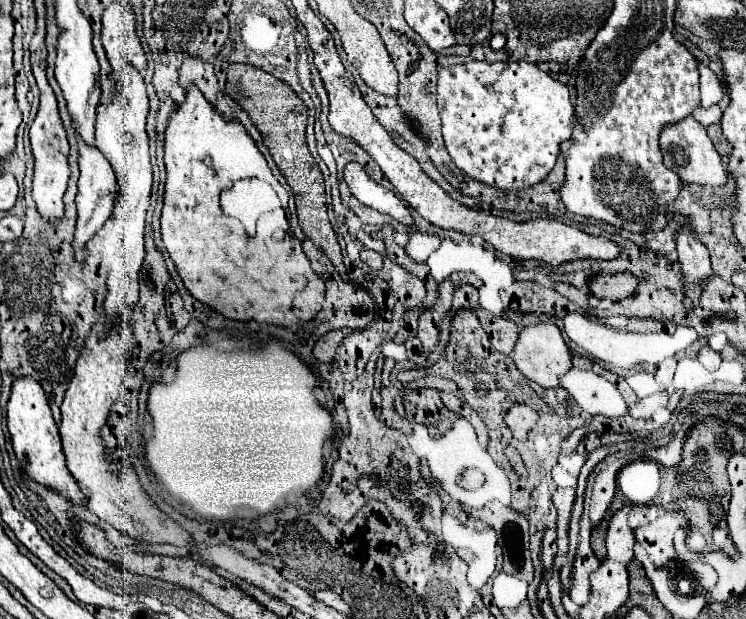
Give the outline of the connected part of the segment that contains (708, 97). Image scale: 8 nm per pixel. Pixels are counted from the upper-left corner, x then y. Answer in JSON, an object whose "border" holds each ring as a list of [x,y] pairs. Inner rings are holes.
{"border":[[[698,63],[698,69],[700,72],[701,106],[708,109],[708,107],[718,105],[722,101],[722,97],[724,97],[722,83],[709,67]]]}

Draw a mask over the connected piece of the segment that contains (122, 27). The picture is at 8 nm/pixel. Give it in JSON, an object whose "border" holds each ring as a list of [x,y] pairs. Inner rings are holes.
{"border":[[[114,3],[102,15],[102,45],[112,65],[112,77],[124,65],[146,69],[146,55],[134,29],[134,11],[128,3]]]}

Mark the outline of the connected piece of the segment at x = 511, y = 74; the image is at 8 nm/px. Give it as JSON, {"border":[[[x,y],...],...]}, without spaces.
{"border":[[[470,61],[438,71],[436,103],[442,119],[444,145],[450,159],[466,175],[496,189],[528,189],[540,183],[554,167],[560,143],[572,135],[574,107],[568,87],[552,79],[540,67],[524,61],[486,63]]]}

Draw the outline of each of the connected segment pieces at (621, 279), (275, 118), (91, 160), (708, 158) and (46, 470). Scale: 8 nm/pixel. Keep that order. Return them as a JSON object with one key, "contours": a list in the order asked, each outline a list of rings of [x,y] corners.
{"contours":[[[[632,273],[596,275],[590,279],[590,293],[598,299],[620,301],[624,297],[634,295],[636,287],[638,287],[638,279]]],[[[230,63],[226,69],[226,93],[248,113],[252,119],[254,127],[262,133],[264,145],[268,147],[270,155],[274,157],[276,167],[280,173],[286,177],[288,185],[292,187],[294,199],[296,199],[296,211],[298,211],[298,221],[304,231],[304,235],[334,263],[342,279],[348,279],[344,263],[342,263],[342,253],[340,245],[336,239],[336,233],[328,221],[326,213],[326,197],[324,197],[324,181],[322,173],[312,159],[308,147],[306,147],[306,119],[308,119],[308,109],[304,103],[290,91],[290,87],[278,83],[270,73],[244,65],[244,63]]],[[[78,135],[78,147],[80,147],[80,179],[78,179],[78,195],[76,195],[76,207],[78,207],[78,225],[76,225],[76,239],[74,239],[74,253],[76,259],[82,261],[86,257],[84,243],[108,221],[114,199],[118,195],[118,181],[114,175],[114,169],[110,167],[110,161],[100,153],[98,147],[84,143],[84,139]]],[[[686,117],[682,123],[664,127],[662,135],[660,135],[660,147],[664,153],[664,165],[668,169],[672,169],[682,179],[682,183],[720,187],[728,181],[730,173],[728,173],[728,169],[724,169],[720,153],[716,151],[714,143],[706,135],[706,129],[694,117]]],[[[14,377],[12,383],[12,393],[8,399],[8,433],[12,439],[14,453],[22,465],[22,469],[36,479],[42,485],[48,485],[62,493],[68,501],[72,503],[82,503],[86,497],[82,495],[78,483],[70,475],[66,467],[66,457],[62,451],[62,441],[60,441],[60,431],[58,425],[52,417],[52,409],[48,405],[48,397],[42,389],[42,385],[34,377]]]]}

